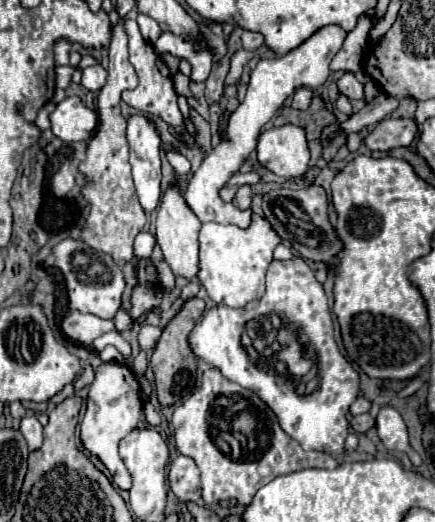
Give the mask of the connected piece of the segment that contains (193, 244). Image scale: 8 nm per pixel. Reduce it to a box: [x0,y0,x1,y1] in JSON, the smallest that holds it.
[156,184,202,278]

